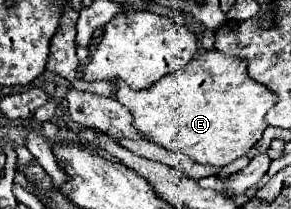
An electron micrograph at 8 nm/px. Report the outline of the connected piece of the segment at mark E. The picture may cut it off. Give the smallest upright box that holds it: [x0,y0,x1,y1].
[109,50,275,168]

